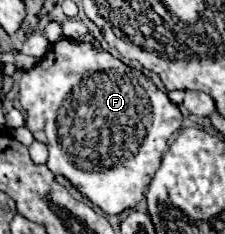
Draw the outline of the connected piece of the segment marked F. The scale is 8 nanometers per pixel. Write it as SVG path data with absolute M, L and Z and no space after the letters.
M59 38L53 42L53 48L51 52L47 52L33 68L29 70L23 70L21 72L21 80L19 80L19 102L23 106L23 110L27 112L27 128L33 132L35 140L41 140L43 144L47 144L49 148L49 160L47 160L47 168L53 172L53 174L61 174L65 176L83 196L87 196L95 206L99 206L105 214L121 214L129 208L133 208L143 196L145 196L145 190L149 186L149 182L153 180L157 168L161 166L161 156L163 156L163 150L169 146L169 138L181 128L181 120L183 120L183 114L179 110L177 104L173 104L165 92L161 92L153 80L149 76L145 76L143 72L123 64L119 58L115 58L111 52L103 50L103 48L95 48L93 44L89 42L79 42L79 40L71 40L71 38Z

